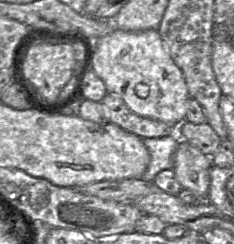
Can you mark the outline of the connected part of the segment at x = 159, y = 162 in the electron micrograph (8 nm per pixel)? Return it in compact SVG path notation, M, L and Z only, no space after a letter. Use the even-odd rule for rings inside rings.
M171 134L169 136L164 137L154 137L154 138L143 138L143 143L148 149L149 155L150 155L150 162L147 166L145 172L143 173L141 178L135 178L135 179L143 179L146 181L154 181L155 176L164 169L173 169L173 155L175 153L175 150L178 146L178 143L181 141L181 137L178 134Z

